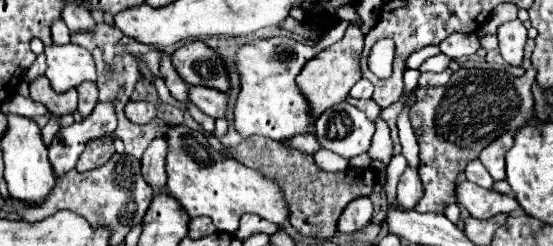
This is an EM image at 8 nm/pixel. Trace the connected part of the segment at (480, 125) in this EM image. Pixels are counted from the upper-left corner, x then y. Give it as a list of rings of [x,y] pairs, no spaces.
[[[461,68],[459,72],[455,72],[449,80],[449,84],[439,86],[439,88],[417,88],[417,104],[413,104],[413,108],[409,110],[409,118],[411,124],[415,128],[417,134],[417,142],[419,142],[419,158],[421,158],[421,166],[419,166],[419,176],[425,188],[423,198],[419,200],[419,204],[415,206],[417,212],[439,212],[443,214],[445,208],[449,204],[455,202],[453,196],[453,184],[459,172],[465,170],[465,164],[473,158],[479,156],[479,152],[491,144],[495,138],[499,138],[505,132],[517,132],[521,126],[525,126],[525,122],[533,116],[533,94],[531,94],[531,86],[535,80],[535,68],[527,68],[527,72],[519,78],[507,74],[505,70],[467,70]]]

